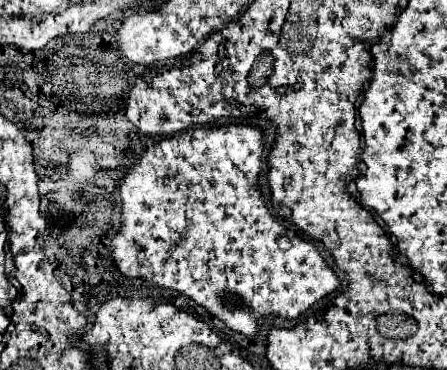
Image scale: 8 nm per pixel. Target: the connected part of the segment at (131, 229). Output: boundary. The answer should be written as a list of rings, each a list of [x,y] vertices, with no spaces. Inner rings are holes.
[[[237,123],[213,129],[195,127],[147,145],[139,159],[125,171],[119,191],[123,213],[121,227],[111,241],[111,261],[121,275],[175,289],[245,337],[257,337],[259,323],[267,317],[297,319],[309,307],[335,293],[341,281],[313,241],[293,233],[291,249],[279,249],[277,235],[283,233],[283,225],[267,209],[259,187],[263,149],[263,129]],[[227,293],[239,297],[241,305],[229,307]]]

